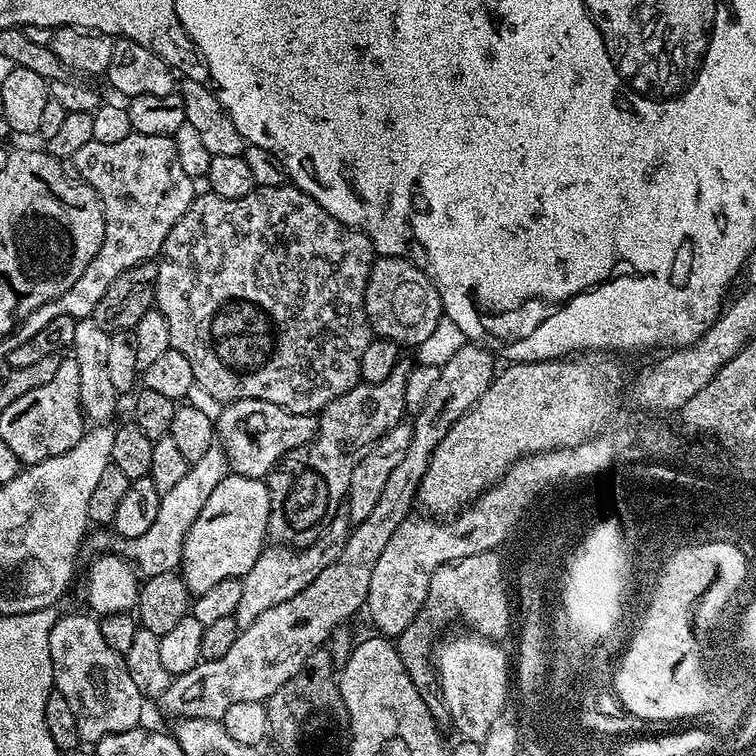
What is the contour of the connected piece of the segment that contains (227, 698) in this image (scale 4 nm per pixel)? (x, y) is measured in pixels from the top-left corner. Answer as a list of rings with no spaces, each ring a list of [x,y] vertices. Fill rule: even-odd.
[[[465,342],[462,350],[458,350],[458,354],[450,358],[450,362],[439,365],[438,382],[434,382],[434,390],[430,390],[430,398],[421,406],[420,411],[415,413],[411,421],[412,437],[402,462],[398,462],[398,466],[390,470],[390,478],[386,478],[386,490],[382,490],[372,513],[362,523],[351,529],[353,532],[349,534],[348,541],[343,541],[339,558],[330,562],[330,566],[326,566],[326,570],[322,570],[322,574],[318,574],[318,578],[314,578],[314,582],[310,582],[310,586],[306,586],[302,594],[294,594],[294,598],[286,602],[278,602],[278,606],[270,606],[270,610],[258,614],[258,618],[254,618],[249,628],[241,631],[234,646],[230,646],[230,650],[226,650],[222,658],[201,660],[194,666],[194,670],[186,670],[186,674],[173,676],[172,684],[164,691],[163,696],[159,697],[158,704],[180,720],[202,718],[223,721],[226,710],[230,710],[230,706],[236,705],[237,702],[258,702],[259,700],[266,702],[274,694],[274,690],[278,690],[278,686],[290,682],[290,678],[294,678],[294,674],[302,670],[306,658],[310,658],[314,649],[325,647],[329,643],[332,633],[348,622],[344,620],[350,619],[359,608],[361,611],[367,605],[370,574],[374,574],[374,562],[378,562],[382,550],[386,550],[386,542],[390,542],[394,530],[398,530],[398,526],[402,526],[402,522],[413,515],[412,504],[414,508],[414,503],[417,501],[416,490],[426,474],[428,463],[438,442],[442,440],[446,430],[450,430],[450,426],[454,426],[454,422],[458,422],[462,414],[471,410],[478,402],[478,398],[482,398],[482,394],[486,394],[486,390],[492,385],[498,372],[495,362],[497,363],[493,353],[483,344]]]

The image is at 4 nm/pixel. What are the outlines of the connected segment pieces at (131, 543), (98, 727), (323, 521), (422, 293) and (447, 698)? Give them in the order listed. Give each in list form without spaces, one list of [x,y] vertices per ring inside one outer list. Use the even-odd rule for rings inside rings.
[[[214,444],[202,458],[193,461],[185,477],[161,495],[158,506],[158,518],[154,518],[154,526],[142,534],[142,538],[133,540],[117,539],[115,551],[125,560],[131,562],[141,577],[147,578],[154,574],[164,574],[177,571],[182,556],[182,546],[185,545],[186,534],[193,525],[194,519],[202,512],[202,507],[210,498],[215,486],[226,475],[229,475],[228,459],[220,445]]]
[[[80,612],[61,615],[48,633],[55,691],[70,702],[74,718],[78,718],[81,741],[95,742],[106,738],[106,734],[122,734],[122,730],[137,727],[141,723],[146,697],[138,690],[134,678],[130,678],[127,659],[102,638],[99,619],[87,615]]]
[[[401,362],[390,370],[390,378],[382,382],[355,384],[346,394],[334,398],[319,413],[316,425],[316,436],[311,444],[303,444],[290,450],[280,459],[280,463],[268,473],[266,483],[270,490],[270,518],[268,519],[268,540],[276,546],[291,546],[306,548],[315,544],[328,528],[328,523],[336,516],[336,511],[341,511],[345,503],[350,474],[354,474],[354,466],[365,451],[372,447],[376,441],[381,440],[392,427],[405,419],[406,409],[406,378],[409,365]]]
[[[377,255],[373,259],[370,278],[366,282],[364,309],[368,325],[379,339],[392,340],[405,349],[415,349],[422,342],[426,342],[426,337],[432,333],[434,326],[438,326],[438,322],[442,318],[439,290],[425,272],[418,270],[418,266],[414,266],[411,260],[403,256]]]
[[[464,630],[461,636],[442,644],[435,649],[434,663],[447,719],[452,719],[463,739],[482,742],[490,734],[490,728],[505,715],[504,703],[510,700],[510,658],[508,662],[497,641],[471,630]]]

